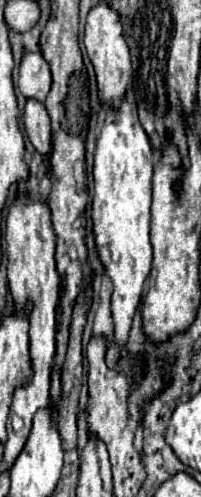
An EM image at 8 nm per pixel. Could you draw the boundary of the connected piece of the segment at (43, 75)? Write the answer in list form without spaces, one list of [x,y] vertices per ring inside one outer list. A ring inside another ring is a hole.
[[[32,52],[22,58],[18,90],[24,98],[36,98],[38,102],[46,100],[50,90],[50,68],[40,52]]]

